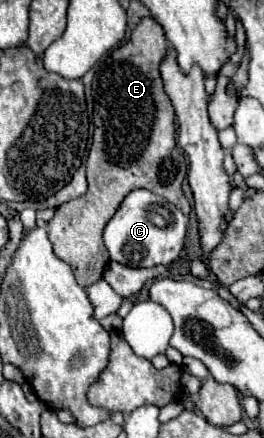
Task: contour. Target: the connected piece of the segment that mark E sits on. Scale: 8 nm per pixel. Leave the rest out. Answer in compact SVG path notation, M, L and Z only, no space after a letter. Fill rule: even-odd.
M144 17L130 35L130 41L114 51L110 51L100 63L94 73L92 95L94 95L94 143L88 157L88 193L60 205L52 221L48 221L48 239L54 245L54 253L58 259L68 263L74 269L76 281L80 287L90 287L92 283L102 279L102 273L110 261L108 249L102 241L102 231L106 223L114 217L116 209L124 201L124 197L134 189L148 189L172 205L176 205L184 215L190 213L190 203L182 193L182 181L186 179L186 157L180 153L176 145L176 115L174 107L164 93L162 77L160 77L160 63L164 61L168 51L168 41L164 31L152 17Z

